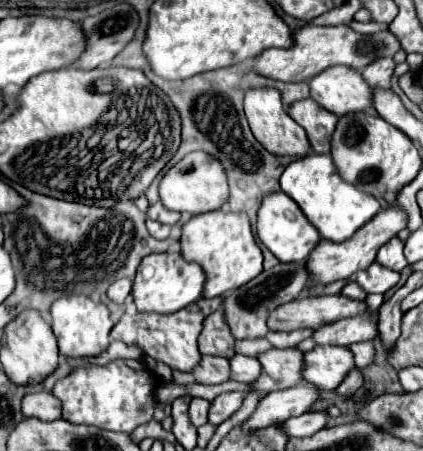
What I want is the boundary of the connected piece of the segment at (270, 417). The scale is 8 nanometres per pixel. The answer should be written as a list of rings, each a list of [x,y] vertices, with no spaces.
[[[305,382],[281,392],[271,392],[257,404],[253,414],[241,424],[241,428],[249,432],[269,426],[279,426],[287,418],[305,414],[317,398],[319,390]]]

